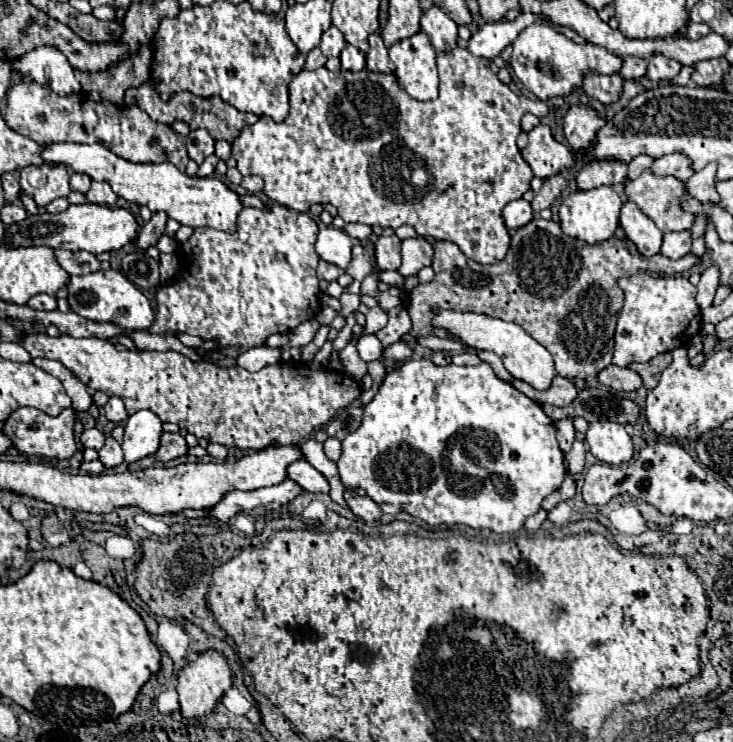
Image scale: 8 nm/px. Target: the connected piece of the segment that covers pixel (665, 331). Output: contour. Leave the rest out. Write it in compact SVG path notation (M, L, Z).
M649 273L621 279L619 287L625 291L625 305L619 313L615 329L613 363L627 367L631 363L649 361L659 353L673 351L687 345L701 329L701 311L695 303L695 287L683 275L669 275L655 279Z

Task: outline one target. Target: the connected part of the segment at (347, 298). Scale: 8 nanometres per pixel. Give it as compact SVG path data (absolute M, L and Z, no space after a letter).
M343 293L339 297L339 303L341 303L341 309L339 309L339 315L347 317L349 313L357 311L359 305L361 305L361 295L351 295L351 293Z

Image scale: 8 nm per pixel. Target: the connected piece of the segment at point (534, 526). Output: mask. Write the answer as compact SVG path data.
M539 509L535 515L531 515L531 517L525 521L525 529L527 529L527 531L537 531L545 519L547 519L547 511Z

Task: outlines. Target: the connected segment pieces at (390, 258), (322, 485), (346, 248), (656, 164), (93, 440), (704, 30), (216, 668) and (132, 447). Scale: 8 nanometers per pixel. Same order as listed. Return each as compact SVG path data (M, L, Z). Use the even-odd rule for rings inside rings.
M397 235L379 237L375 247L375 259L381 271L397 271L401 265L401 239Z
M295 461L289 465L289 477L311 493L329 493L329 481L307 461Z
M319 225L315 249L323 261L345 271L347 265L351 263L351 245L353 245L351 237L343 229Z
M673 153L673 155L663 155L659 159L655 159L651 163L651 173L659 175L659 177L665 177L665 175L673 175L681 181L687 181L691 175L693 175L693 169L691 169L691 161L681 155L681 153Z
M85 429L81 435L81 441L85 447L99 451L105 445L105 433L99 429Z
M689 23L689 31L687 31L687 37L689 37L689 39L699 39L699 37L705 37L707 33L711 33L711 27L709 27L709 25Z
M205 651L197 657L197 661L191 661L185 671L177 679L177 693L179 693L179 703L181 703L181 715L185 719L193 717L207 717L213 713L221 697L225 695L227 689L231 689L233 679L231 679L231 669L225 661L225 657L217 651Z
M137 411L125 421L125 437L121 443L125 463L135 463L157 451L163 433L161 425L159 417L151 411Z

